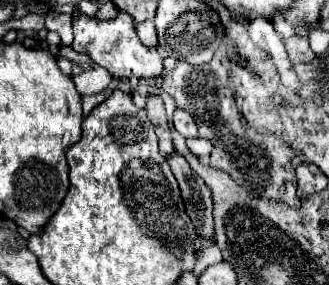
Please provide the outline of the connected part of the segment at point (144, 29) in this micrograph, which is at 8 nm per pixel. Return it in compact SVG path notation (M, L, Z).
M148 22L148 24L140 24L136 26L138 30L138 36L144 46L148 48L158 48L158 34L156 34L156 26L154 22Z

